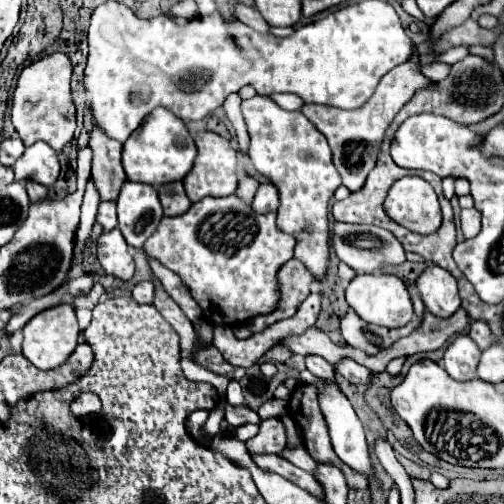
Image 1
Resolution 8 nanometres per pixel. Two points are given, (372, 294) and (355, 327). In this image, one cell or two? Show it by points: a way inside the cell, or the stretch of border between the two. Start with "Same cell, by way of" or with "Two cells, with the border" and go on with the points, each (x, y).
Two cells, with the border (350, 309), (353, 309), (365, 322), (386, 326), (387, 328), (400, 328), (406, 326), (409, 322), (415, 321)

